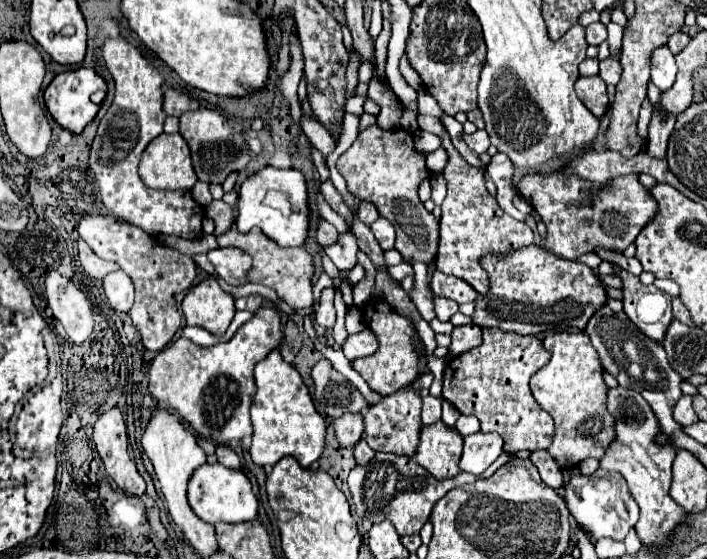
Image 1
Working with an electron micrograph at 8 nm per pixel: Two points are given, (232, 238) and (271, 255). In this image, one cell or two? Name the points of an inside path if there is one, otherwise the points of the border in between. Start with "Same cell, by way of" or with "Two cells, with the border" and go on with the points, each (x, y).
Same cell, by way of (252, 246)

